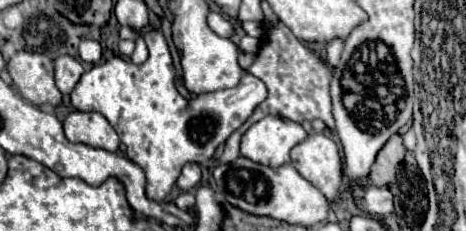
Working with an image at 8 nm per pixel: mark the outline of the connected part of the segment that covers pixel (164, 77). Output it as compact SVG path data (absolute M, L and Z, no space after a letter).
M152 30L152 32L144 34L144 40L146 40L146 46L150 50L150 56L144 64L136 66L130 60L124 60L120 56L112 56L110 60L94 66L92 70L82 74L80 82L76 84L76 88L70 94L70 102L76 110L100 112L112 124L112 128L120 136L120 142L126 146L126 156L146 172L146 180L148 180L146 194L152 200L162 202L166 198L166 194L170 192L170 188L176 184L176 178L180 176L180 170L186 162L198 162L200 164L200 162L212 158L216 148L236 128L240 128L250 118L254 108L266 98L266 86L256 76L250 76L246 72L246 76L240 80L240 84L236 88L208 92L208 94L192 96L188 100L188 98L180 96L180 92L176 90L172 57L162 32Z

